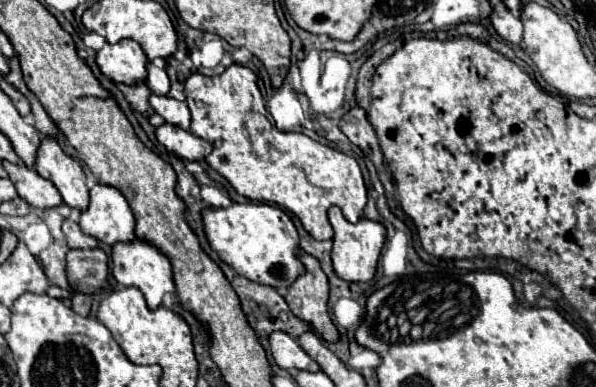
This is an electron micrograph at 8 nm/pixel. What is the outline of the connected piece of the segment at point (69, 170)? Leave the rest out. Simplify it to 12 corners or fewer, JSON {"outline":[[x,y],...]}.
{"outline":[[42,137],[36,173],[70,209],[88,207],[84,165],[54,137]]}

